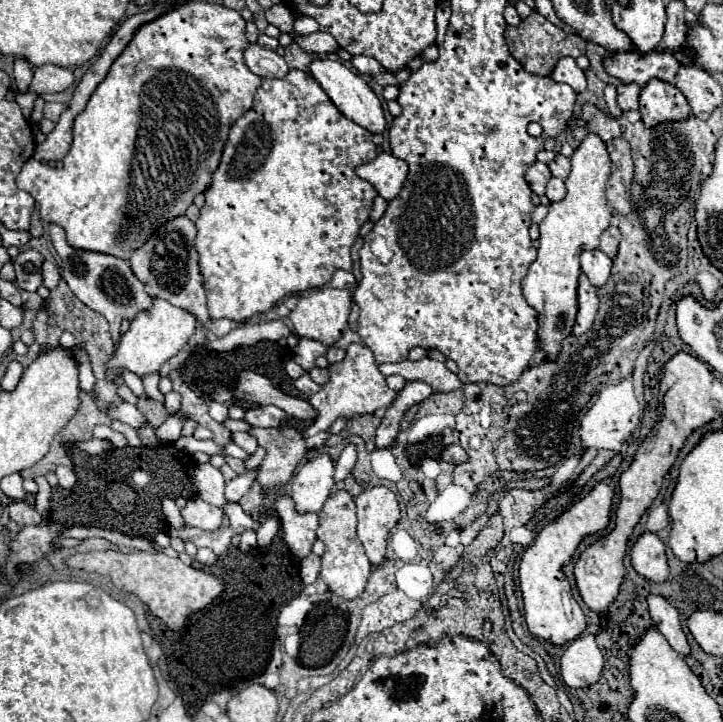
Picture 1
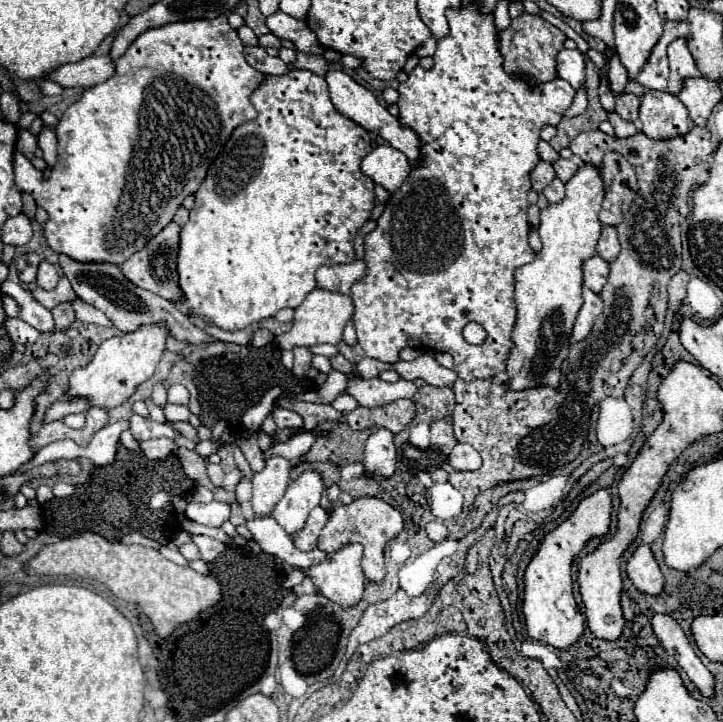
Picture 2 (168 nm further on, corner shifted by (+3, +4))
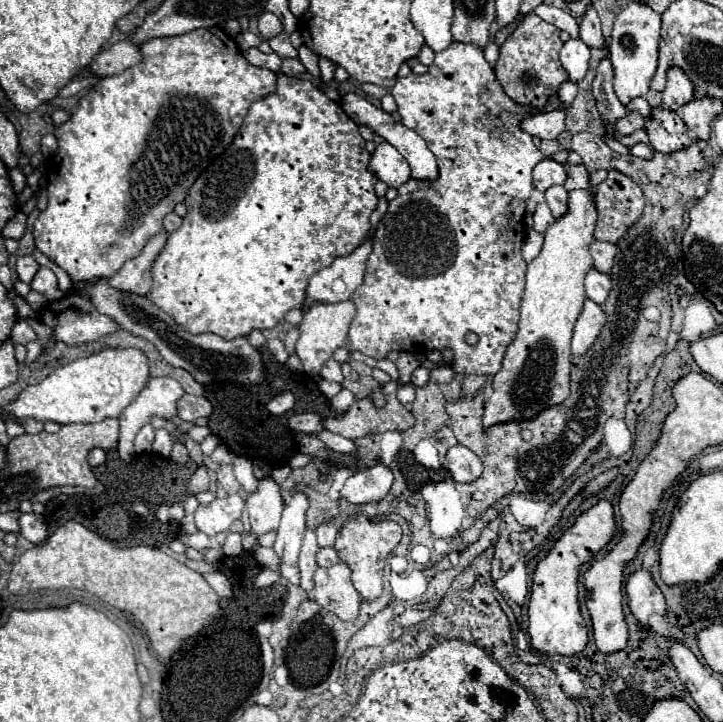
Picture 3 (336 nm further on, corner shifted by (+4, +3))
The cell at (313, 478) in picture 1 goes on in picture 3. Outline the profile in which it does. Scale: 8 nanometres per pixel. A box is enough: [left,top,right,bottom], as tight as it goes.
[275,491,309,585]

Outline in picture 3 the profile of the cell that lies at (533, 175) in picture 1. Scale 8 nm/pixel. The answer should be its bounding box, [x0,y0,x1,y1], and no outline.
[533,159,565,191]

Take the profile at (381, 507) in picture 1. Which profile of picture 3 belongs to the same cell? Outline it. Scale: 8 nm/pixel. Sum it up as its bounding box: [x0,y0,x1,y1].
[333,513,403,601]

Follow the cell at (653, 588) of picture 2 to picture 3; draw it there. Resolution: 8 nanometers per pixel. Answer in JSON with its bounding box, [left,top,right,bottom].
[625,567,665,627]

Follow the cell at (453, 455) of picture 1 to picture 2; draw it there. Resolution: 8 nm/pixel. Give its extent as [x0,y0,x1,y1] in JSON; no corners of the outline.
[448,444,482,470]

